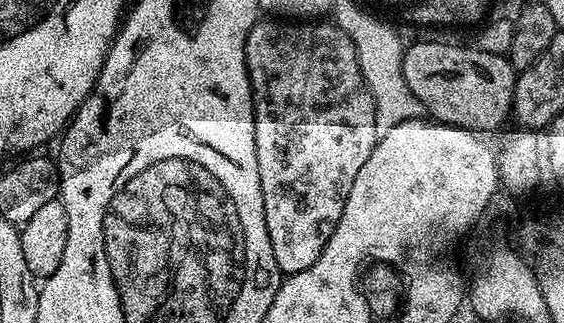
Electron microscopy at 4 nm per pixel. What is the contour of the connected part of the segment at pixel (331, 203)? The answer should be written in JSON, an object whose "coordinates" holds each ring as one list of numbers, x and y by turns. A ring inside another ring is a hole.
{"coordinates":[[278,19,259,20,248,31,248,39,244,47,248,79,252,87,254,100,254,138,256,139,256,167,260,171,260,191,264,195,264,219,268,227,268,239,272,243,272,255,278,264,278,270,284,275,308,271,316,259,324,251,332,231,336,231,336,223,340,223,340,215,344,211,344,203,348,199,348,191,352,191,352,182,356,179,356,171,364,167,368,155,372,155,374,144,378,142,380,131,376,127,376,111,370,89,360,71,360,63,356,59,356,47,352,39,337,24,318,25,322,23,283,23]]}

